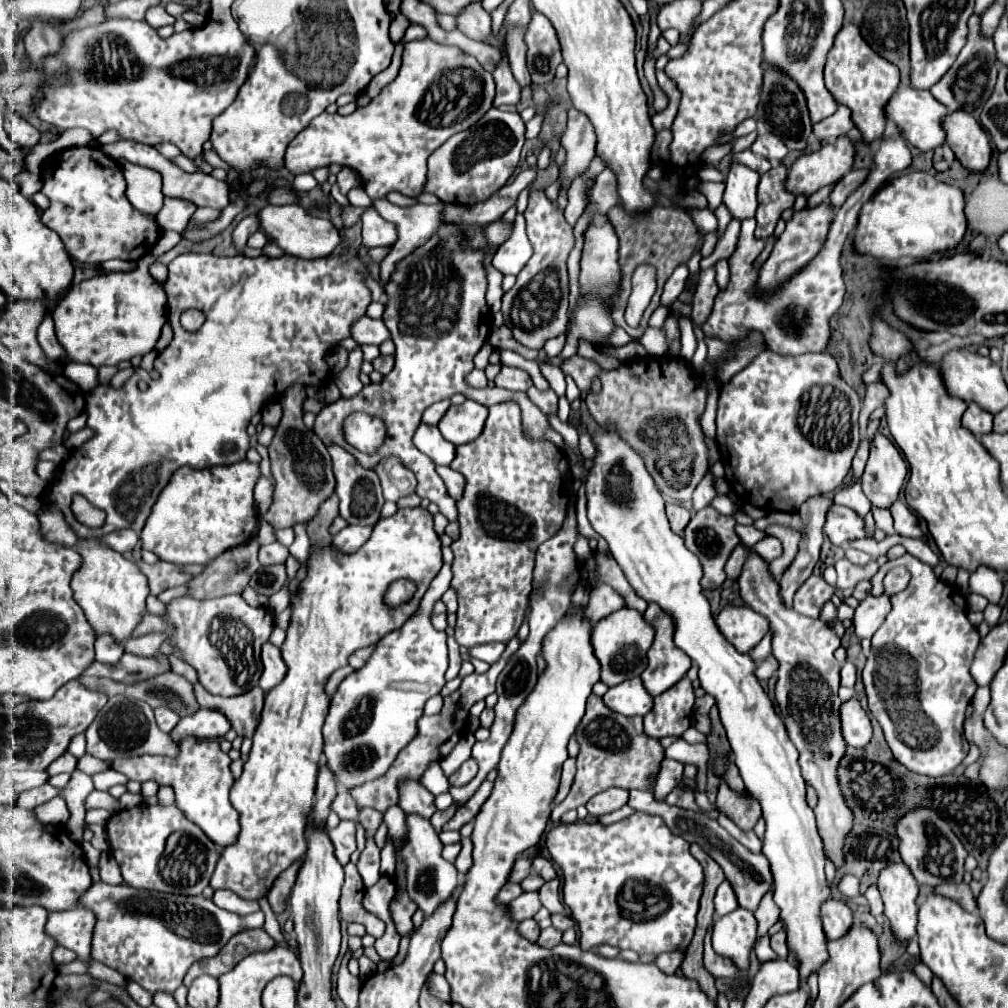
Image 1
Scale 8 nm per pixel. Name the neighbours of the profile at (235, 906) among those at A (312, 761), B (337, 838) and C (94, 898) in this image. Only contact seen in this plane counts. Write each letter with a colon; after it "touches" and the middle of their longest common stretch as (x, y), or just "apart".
A: touches (236, 894)
B: apart
C: touches (231, 911)

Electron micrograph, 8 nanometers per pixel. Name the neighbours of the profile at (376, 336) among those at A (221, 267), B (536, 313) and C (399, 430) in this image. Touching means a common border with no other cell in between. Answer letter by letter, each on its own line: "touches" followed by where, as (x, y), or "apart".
A: touches (354, 325)
B: apart
C: touches (387, 328)

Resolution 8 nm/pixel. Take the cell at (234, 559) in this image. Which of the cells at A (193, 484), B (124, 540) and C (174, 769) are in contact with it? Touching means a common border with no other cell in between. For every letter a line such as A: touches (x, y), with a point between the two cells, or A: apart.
A: touches (229, 548)
B: apart
C: apart

